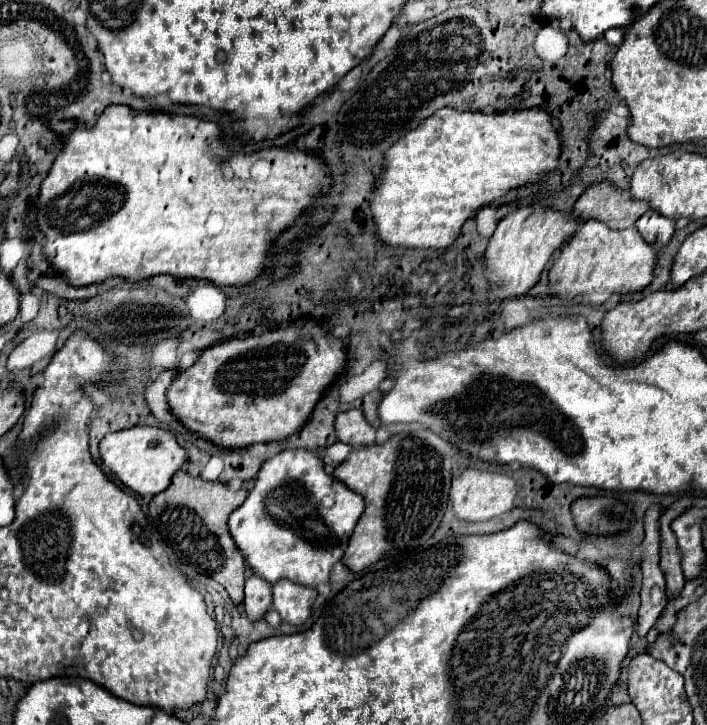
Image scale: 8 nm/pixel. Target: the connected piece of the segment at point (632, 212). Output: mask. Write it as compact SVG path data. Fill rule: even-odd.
M612 183L592 185L574 205L572 217L580 221L602 221L610 229L628 229L648 211L646 201L636 201L626 191L618 191Z

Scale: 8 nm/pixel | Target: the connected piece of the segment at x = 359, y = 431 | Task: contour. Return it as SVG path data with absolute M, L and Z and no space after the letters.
M350 409L350 411L338 413L336 435L342 443L348 443L352 447L364 447L374 443L376 429L368 425L362 409Z

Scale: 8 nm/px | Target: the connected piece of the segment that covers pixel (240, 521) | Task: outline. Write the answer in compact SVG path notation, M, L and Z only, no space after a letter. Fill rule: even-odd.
M288 449L264 461L256 475L256 483L248 493L246 501L230 515L228 529L238 545L244 563L258 575L274 585L280 579L288 579L292 583L316 589L320 583L326 583L330 577L330 569L338 563L348 547L348 539L364 513L364 499L360 493L348 489L342 481L324 473L322 459L304 449Z

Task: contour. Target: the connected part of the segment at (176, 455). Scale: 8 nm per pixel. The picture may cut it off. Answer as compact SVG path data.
M130 427L130 429L108 433L100 441L100 453L102 453L102 461L110 467L110 471L116 473L116 477L126 487L130 487L140 495L148 495L148 493L156 495L164 491L170 485L172 475L188 459L184 447L176 441L176 437L162 427Z

